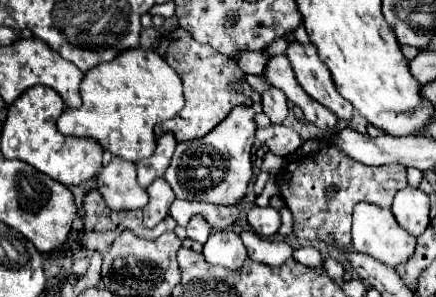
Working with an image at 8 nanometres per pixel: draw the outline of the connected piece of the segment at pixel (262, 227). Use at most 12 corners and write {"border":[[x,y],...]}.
{"border":[[271,205],[249,209],[249,225],[261,237],[277,233],[281,219]]}

